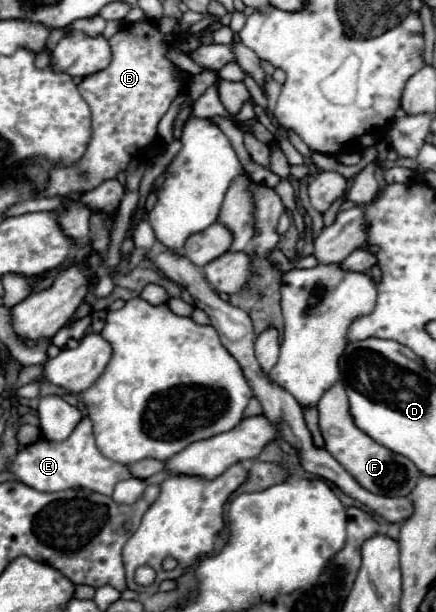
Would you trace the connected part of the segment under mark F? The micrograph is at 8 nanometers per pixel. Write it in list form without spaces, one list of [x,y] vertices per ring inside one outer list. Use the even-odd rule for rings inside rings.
[[[337,382],[323,394],[323,398],[317,404],[317,410],[319,410],[319,430],[323,434],[325,448],[331,452],[331,456],[335,456],[335,460],[339,460],[339,464],[343,464],[343,468],[363,488],[383,496],[411,494],[411,490],[415,488],[415,480],[419,480],[419,470],[409,458],[397,452],[391,452],[389,448],[371,440],[363,430],[355,428],[355,422],[351,420],[351,414],[347,408],[347,394],[343,384]]]

